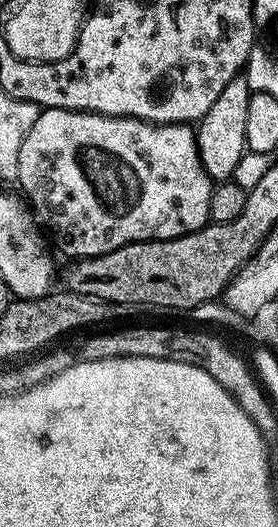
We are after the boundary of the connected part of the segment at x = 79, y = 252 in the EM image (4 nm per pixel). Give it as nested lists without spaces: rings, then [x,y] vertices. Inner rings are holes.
[[[45,109],[40,112],[37,123],[29,127],[29,135],[25,135],[25,143],[21,143],[19,156],[18,188],[22,196],[29,202],[29,208],[35,214],[36,221],[55,240],[54,248],[70,259],[100,257],[114,249],[132,245],[135,241],[164,241],[170,237],[180,237],[192,233],[208,224],[210,215],[210,195],[213,182],[199,158],[195,129],[186,125],[155,125],[152,121],[142,121],[136,117],[110,117],[104,113],[82,113],[72,109]]]

